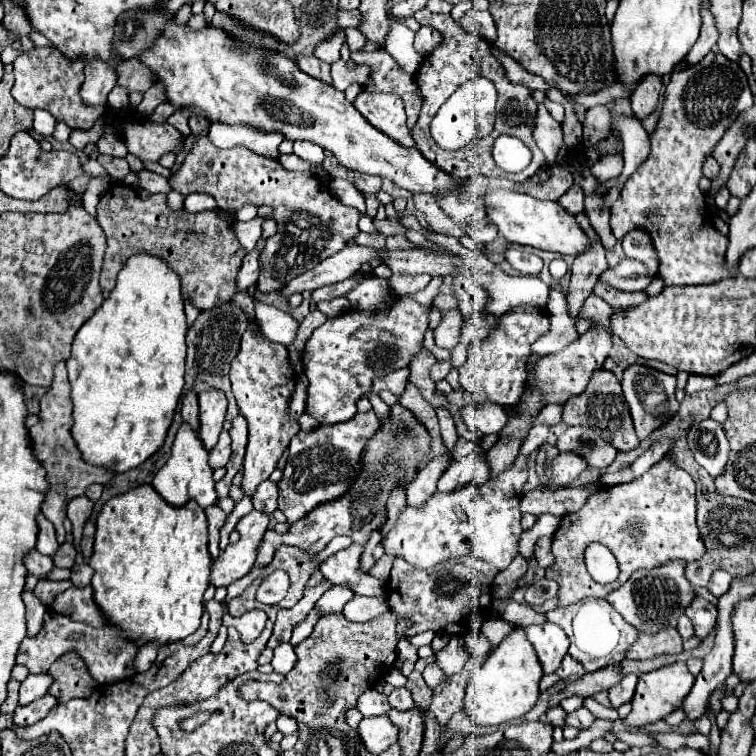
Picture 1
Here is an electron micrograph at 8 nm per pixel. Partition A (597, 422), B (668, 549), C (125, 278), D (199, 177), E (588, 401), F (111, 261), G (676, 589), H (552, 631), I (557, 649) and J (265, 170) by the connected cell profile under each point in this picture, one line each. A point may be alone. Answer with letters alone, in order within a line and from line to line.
A E
B
C
D J
F
G
H I

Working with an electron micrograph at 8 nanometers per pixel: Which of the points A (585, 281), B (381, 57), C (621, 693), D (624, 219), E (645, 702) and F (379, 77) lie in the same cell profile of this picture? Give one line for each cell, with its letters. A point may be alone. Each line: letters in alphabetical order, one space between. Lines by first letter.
A
B F
C
D
E

